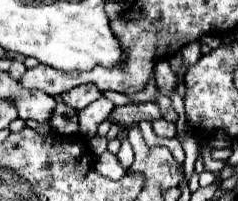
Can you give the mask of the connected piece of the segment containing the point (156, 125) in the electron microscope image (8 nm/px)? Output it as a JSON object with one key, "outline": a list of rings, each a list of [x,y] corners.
{"outline":[[[157,119],[157,121],[153,121],[151,125],[153,125],[155,135],[167,137],[167,139],[175,137],[175,131],[177,131],[177,129],[175,129],[175,123],[169,123],[169,121],[165,121],[165,119]]]}

